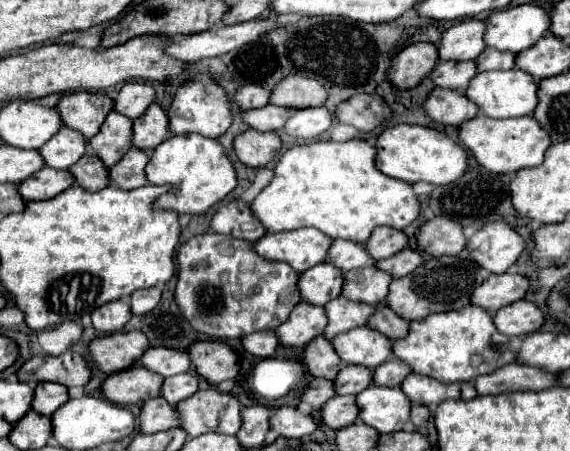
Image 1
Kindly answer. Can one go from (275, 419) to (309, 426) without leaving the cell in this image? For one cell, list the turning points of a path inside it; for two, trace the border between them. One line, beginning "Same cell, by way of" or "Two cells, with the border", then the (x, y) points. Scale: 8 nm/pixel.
Same cell, by way of (303, 421)

